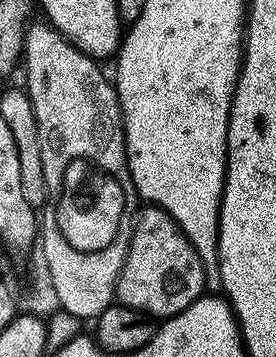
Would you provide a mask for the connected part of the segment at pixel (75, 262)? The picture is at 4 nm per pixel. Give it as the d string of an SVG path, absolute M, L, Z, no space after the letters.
M54 204L42 206L41 216L37 221L37 237L45 249L49 263L50 278L59 300L59 309L78 319L94 319L101 315L116 300L115 285L119 282L121 267L125 263L127 245L131 242L136 214L128 211L121 215L121 227L116 241L109 243L101 251L86 253L69 247L67 240L57 227L57 215Z

